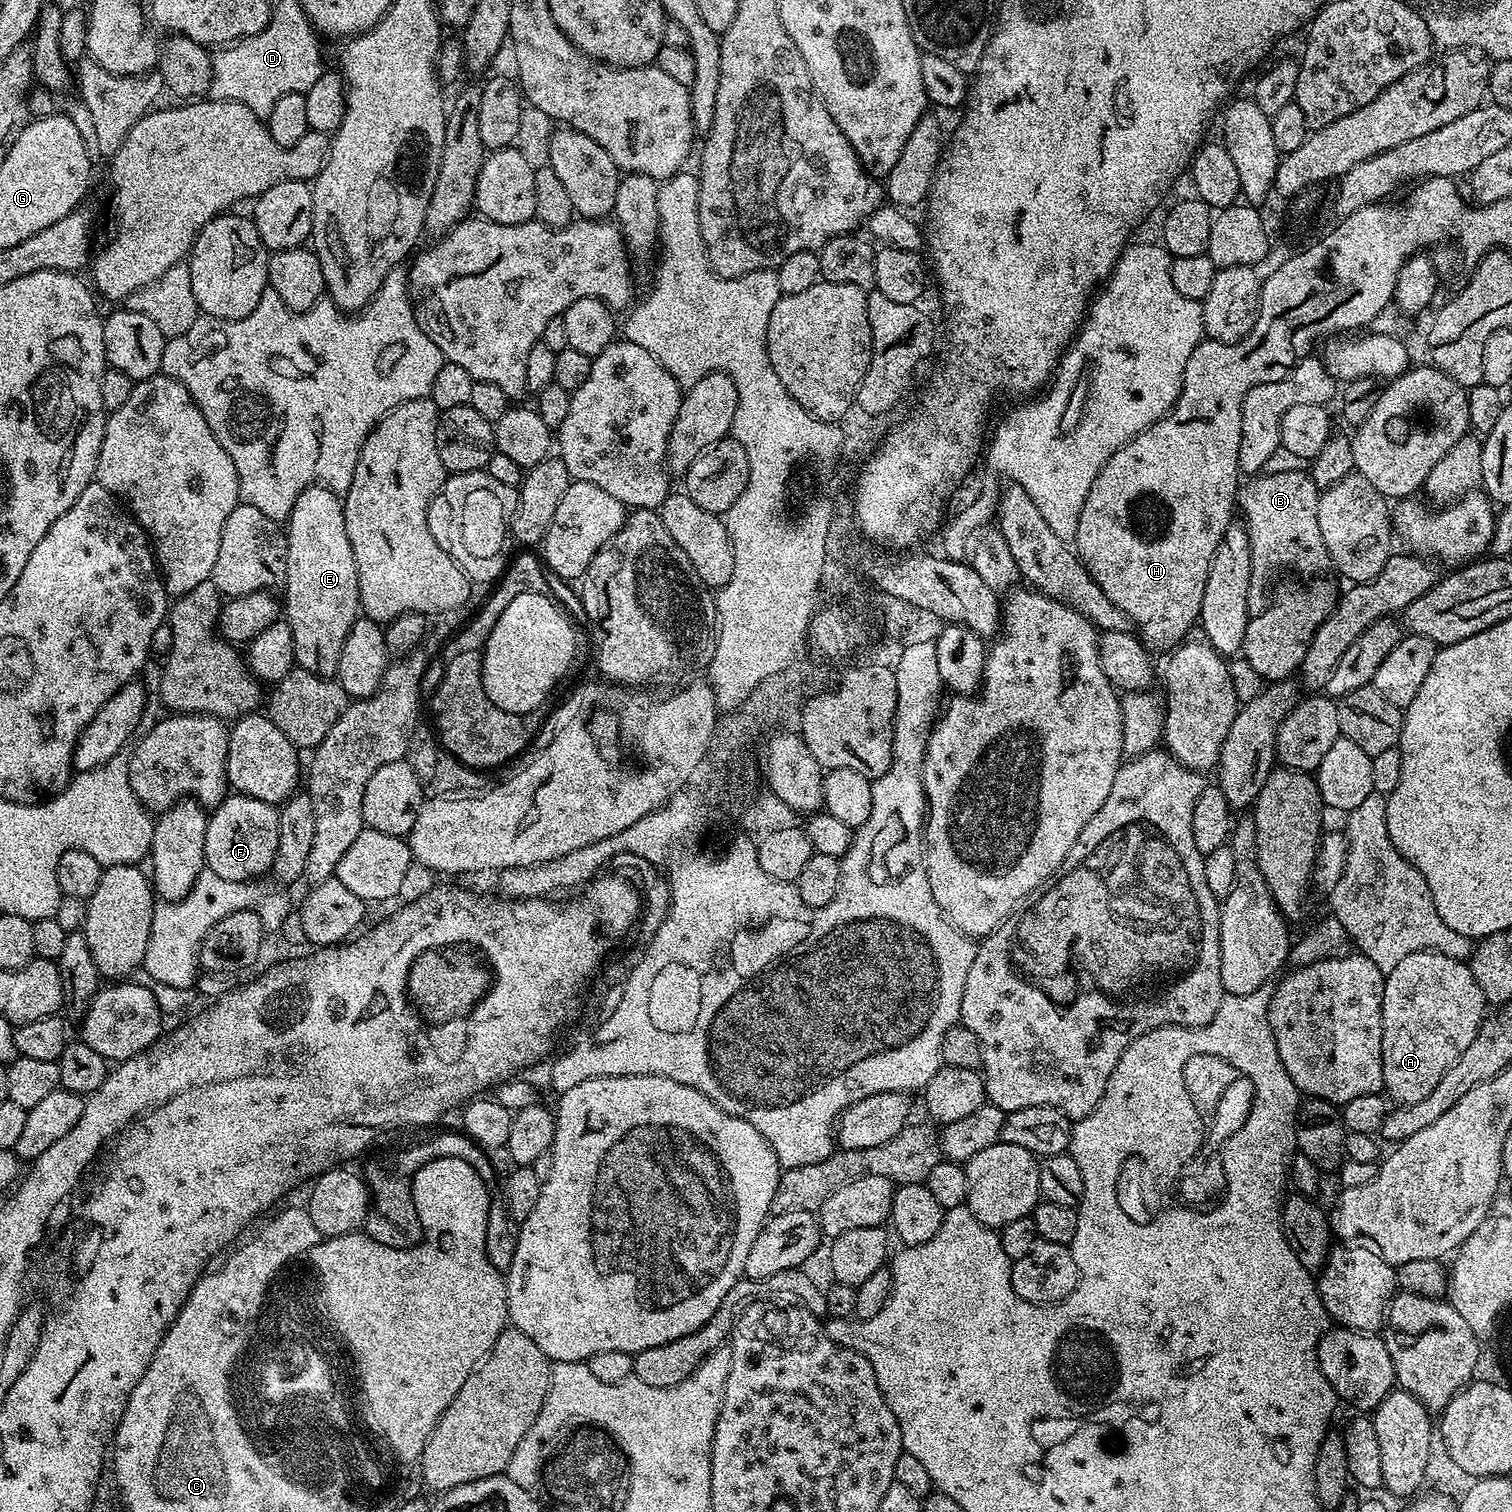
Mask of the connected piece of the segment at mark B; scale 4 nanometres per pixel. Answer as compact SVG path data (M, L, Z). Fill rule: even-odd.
M1265 471L1256 474L1252 480L1243 485L1238 492L1238 512L1242 517L1244 529L1250 538L1250 554L1252 555L1252 581L1250 582L1250 598L1248 599L1249 613L1259 614L1264 611L1270 600L1270 589L1273 587L1272 579L1279 572L1301 572L1304 578L1312 578L1325 567L1329 567L1330 561L1326 554L1326 542L1322 542L1322 530L1318 530L1318 502L1321 489L1312 481L1311 475L1304 472L1272 472Z

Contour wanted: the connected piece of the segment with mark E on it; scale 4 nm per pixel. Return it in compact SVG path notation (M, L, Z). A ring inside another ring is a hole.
M322 484L302 490L287 518L286 535L288 549L282 608L294 634L296 663L310 670L310 674L332 678L338 670L338 658L342 658L342 642L346 642L350 626L354 626L362 612L358 566L346 534L341 497Z

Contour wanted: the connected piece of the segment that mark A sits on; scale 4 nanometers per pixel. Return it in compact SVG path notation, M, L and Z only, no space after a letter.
M1419 952L1402 958L1394 970L1387 972L1382 994L1382 1078L1387 1099L1402 1105L1426 1098L1426 1094L1438 1086L1442 1074L1462 1058L1462 1050L1474 1042L1486 1019L1484 1008L1486 1001L1482 990L1465 961L1437 952Z

